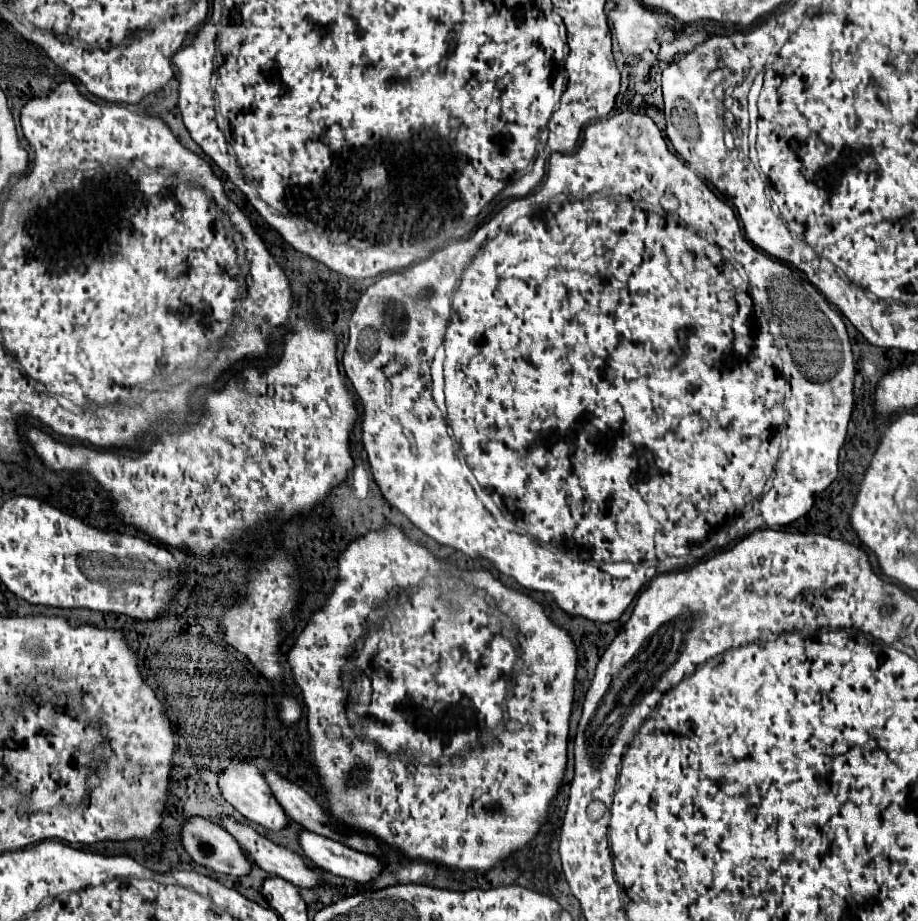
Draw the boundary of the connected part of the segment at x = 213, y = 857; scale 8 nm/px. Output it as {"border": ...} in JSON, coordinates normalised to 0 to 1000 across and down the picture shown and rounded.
{"border":[[[209,885],[209,887],[203,887],[196,896],[196,911],[198,911],[198,917],[203,922],[203,926],[216,937],[216,939],[222,939],[224,944],[229,946],[235,946],[235,948],[246,948],[246,950],[268,950],[272,946],[272,935],[268,931],[268,926],[259,920],[259,915],[255,913],[253,907],[248,907],[240,896],[231,894],[229,889],[222,889],[218,885]]]}

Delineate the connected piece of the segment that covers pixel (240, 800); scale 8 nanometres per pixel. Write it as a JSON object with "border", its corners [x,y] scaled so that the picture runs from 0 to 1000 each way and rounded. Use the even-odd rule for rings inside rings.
{"border":[[[251,824],[248,833],[244,833],[237,839],[237,855],[240,855],[242,863],[244,863],[244,868],[251,874],[255,874],[270,891],[277,891],[281,896],[288,896],[288,898],[292,898],[296,902],[305,902],[305,900],[312,898],[314,887],[307,881],[305,872],[298,868],[294,855],[285,846],[285,839],[283,839],[283,835],[277,828],[272,828],[268,824]]]}

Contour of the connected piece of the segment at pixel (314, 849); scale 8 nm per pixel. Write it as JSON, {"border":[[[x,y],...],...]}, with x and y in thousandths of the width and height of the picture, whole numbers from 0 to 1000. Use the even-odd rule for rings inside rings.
{"border":[[[329,900],[325,904],[325,913],[331,922],[331,928],[346,944],[357,946],[362,950],[370,950],[390,959],[401,959],[414,948],[414,937],[410,931],[381,922],[364,911]]]}

